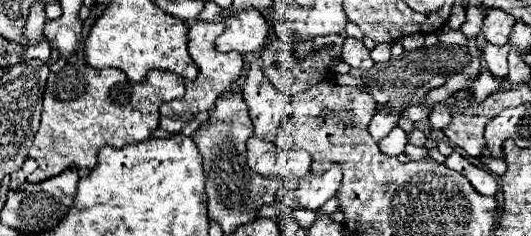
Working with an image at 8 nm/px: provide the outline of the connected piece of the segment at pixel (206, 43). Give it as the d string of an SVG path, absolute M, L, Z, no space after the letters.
M197 22L189 28L189 54L193 58L193 62L199 66L199 76L193 82L187 82L187 90L183 100L171 100L161 104L161 116L177 116L181 112L191 112L191 114L199 114L199 112L209 112L213 110L215 102L219 96L223 96L223 92L229 92L233 88L233 84L239 80L241 70L243 70L243 56L237 52L217 52L215 48L215 38L225 30L223 22Z

